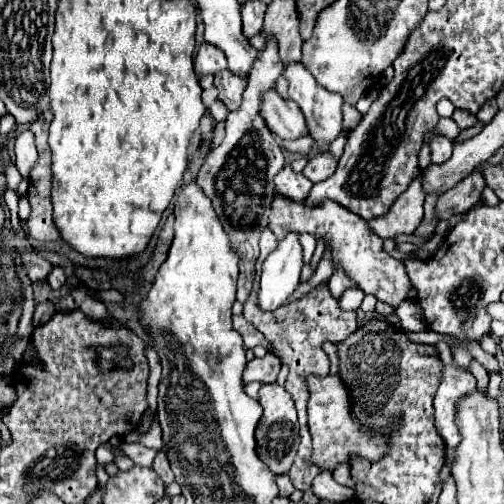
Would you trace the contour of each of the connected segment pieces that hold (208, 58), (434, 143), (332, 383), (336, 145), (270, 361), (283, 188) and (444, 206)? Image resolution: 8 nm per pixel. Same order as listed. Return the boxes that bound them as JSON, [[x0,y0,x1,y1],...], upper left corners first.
[[194,43,228,75],[424,129,454,163],[308,375,386,471],[329,130,347,160],[244,353,280,383],[274,165,312,201],[436,169,486,219]]

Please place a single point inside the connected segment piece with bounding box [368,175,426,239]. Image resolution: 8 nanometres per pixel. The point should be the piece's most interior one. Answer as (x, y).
(406, 214)

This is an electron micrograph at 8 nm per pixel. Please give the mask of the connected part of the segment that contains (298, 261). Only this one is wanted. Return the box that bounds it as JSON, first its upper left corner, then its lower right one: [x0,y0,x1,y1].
[258,233,302,311]

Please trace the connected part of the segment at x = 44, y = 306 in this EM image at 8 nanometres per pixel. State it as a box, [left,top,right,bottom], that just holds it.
[33,301,56,330]

